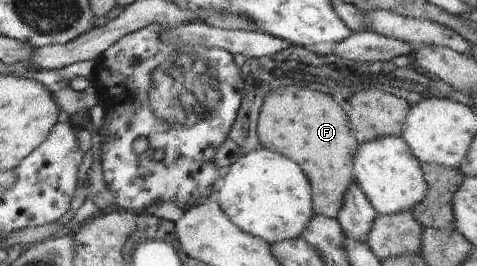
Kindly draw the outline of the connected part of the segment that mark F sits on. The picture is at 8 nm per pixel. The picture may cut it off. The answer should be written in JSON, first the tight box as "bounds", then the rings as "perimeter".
{"bounds":[257,84,359,218],"perimeter":[[[296,84],[278,87],[266,95],[260,107],[257,136],[262,147],[288,157],[304,170],[312,190],[315,215],[336,218],[344,193],[355,183],[353,161],[359,145],[341,102]]]}

